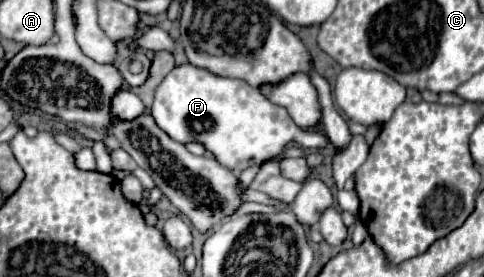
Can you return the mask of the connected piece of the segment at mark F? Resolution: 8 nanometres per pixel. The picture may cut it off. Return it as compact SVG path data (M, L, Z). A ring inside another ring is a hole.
M190 63L174 67L172 73L168 73L156 87L152 117L174 141L202 143L218 163L236 173L280 155L292 141L300 143L302 149L318 147L316 133L302 131L290 119L288 111L270 103L260 89L250 87L240 79L214 75L208 69L200 69Z

